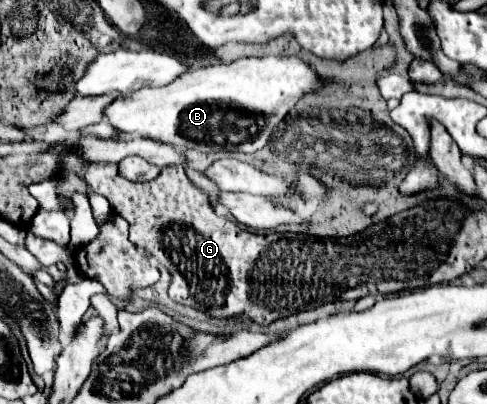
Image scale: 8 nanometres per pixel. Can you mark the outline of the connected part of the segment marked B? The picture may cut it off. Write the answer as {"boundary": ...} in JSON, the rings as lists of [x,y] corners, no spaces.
{"boundary":[[[268,55],[268,57],[244,57],[228,65],[214,65],[204,69],[192,69],[178,77],[174,83],[166,87],[148,87],[142,91],[134,91],[126,97],[118,97],[112,105],[106,107],[106,119],[126,135],[134,137],[150,137],[154,141],[170,143],[182,149],[196,149],[202,153],[216,151],[240,151],[240,153],[256,153],[272,139],[272,133],[284,121],[288,111],[310,93],[316,93],[324,83],[332,79],[320,77],[304,59],[288,55]]]}

